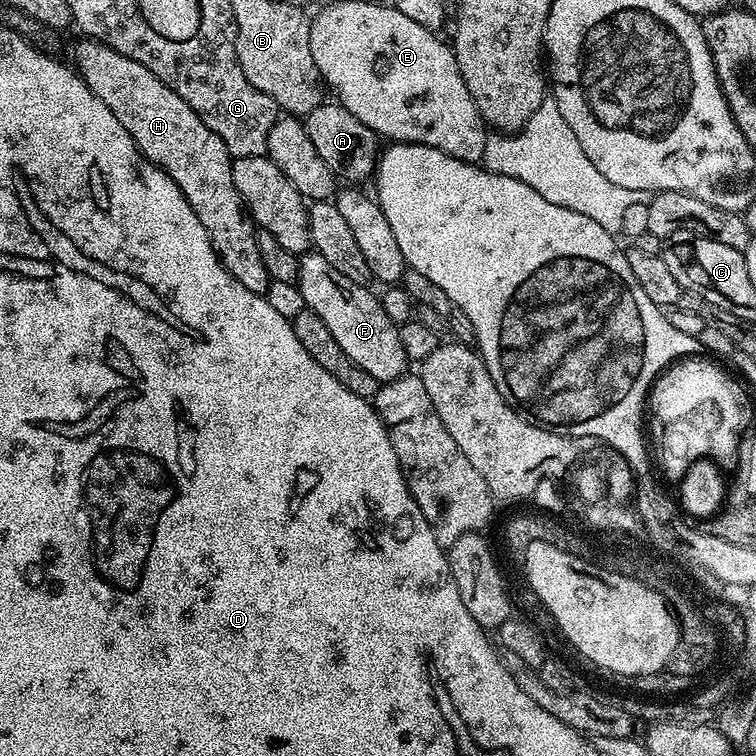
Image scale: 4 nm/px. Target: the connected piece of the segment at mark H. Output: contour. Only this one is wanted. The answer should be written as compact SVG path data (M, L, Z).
M80 38L73 50L75 71L110 106L114 118L126 126L134 138L141 156L156 164L182 190L186 202L198 214L198 222L206 226L206 234L218 254L224 269L246 290L265 295L269 286L268 271L258 254L258 231L248 214L244 199L238 194L232 177L233 156L228 147L202 122L202 118L170 86L166 86L142 62L134 62L118 50L101 44L99 40Z

